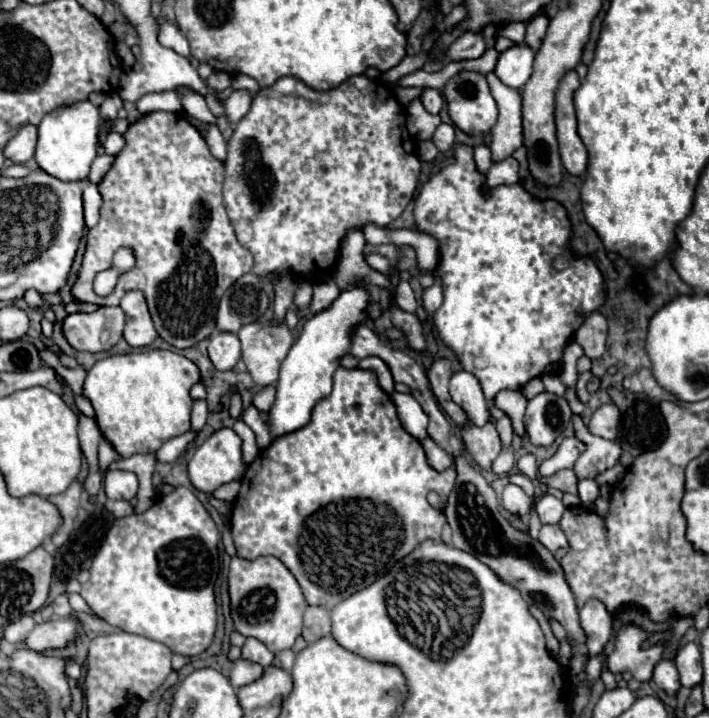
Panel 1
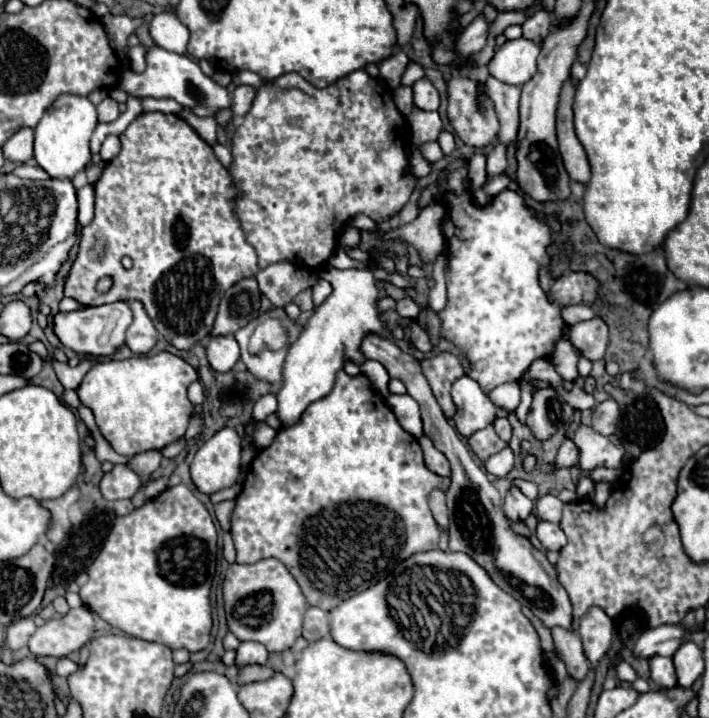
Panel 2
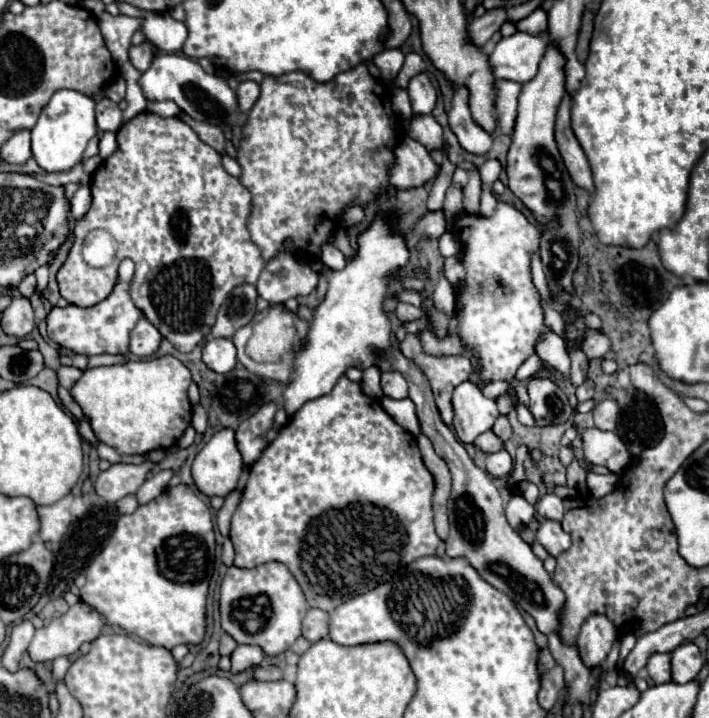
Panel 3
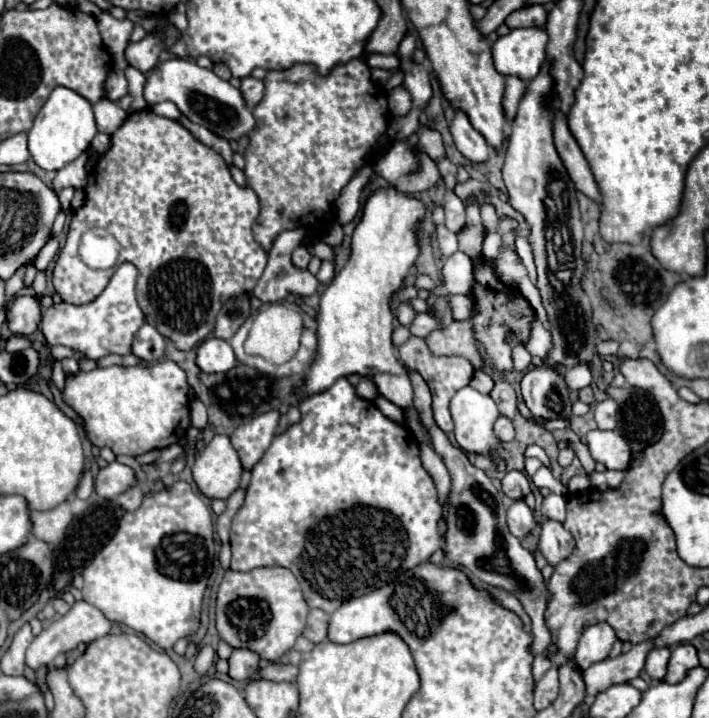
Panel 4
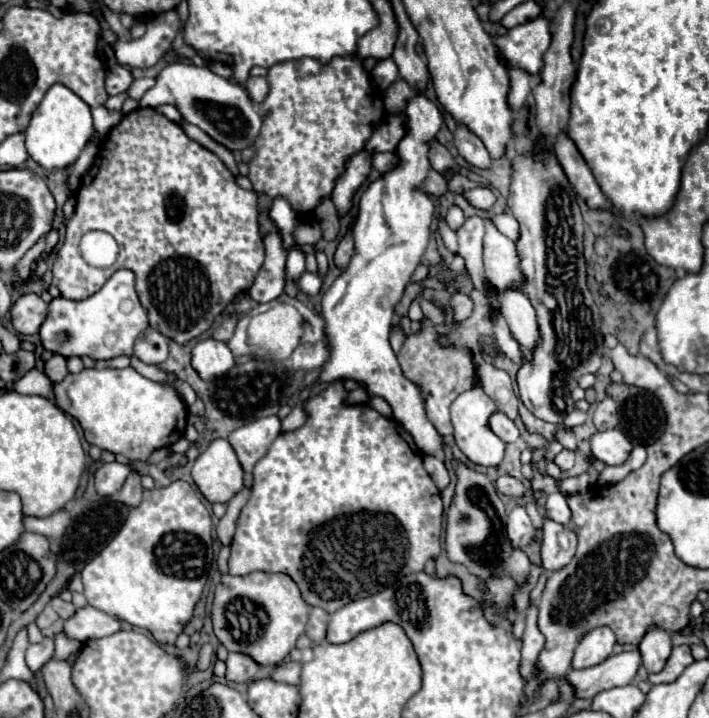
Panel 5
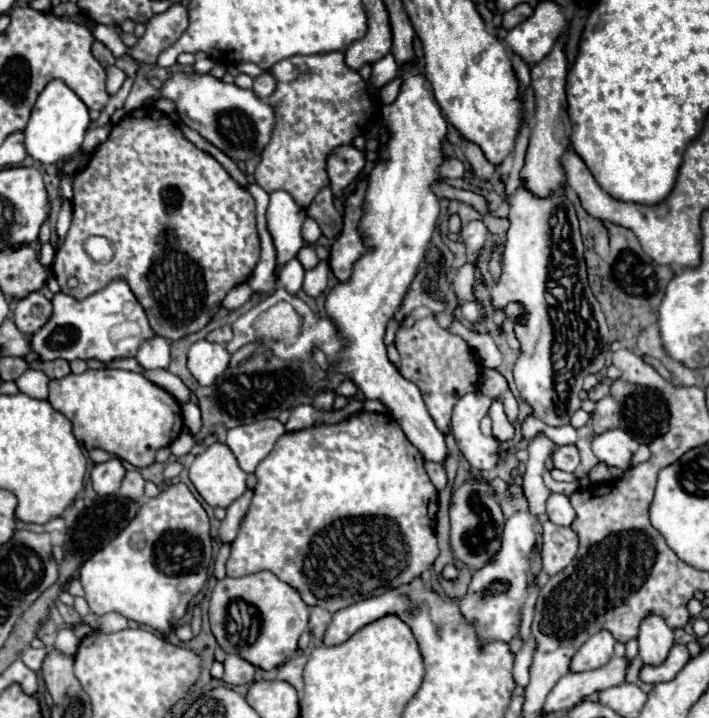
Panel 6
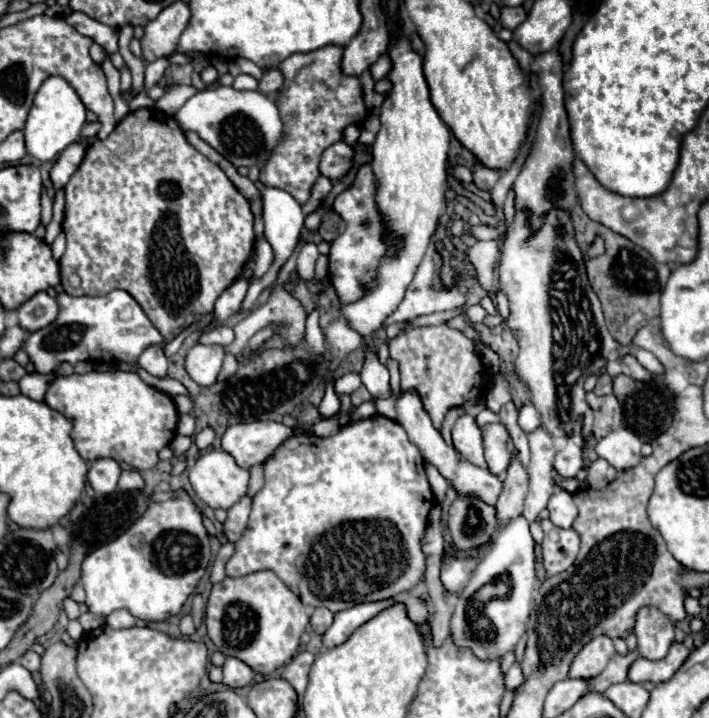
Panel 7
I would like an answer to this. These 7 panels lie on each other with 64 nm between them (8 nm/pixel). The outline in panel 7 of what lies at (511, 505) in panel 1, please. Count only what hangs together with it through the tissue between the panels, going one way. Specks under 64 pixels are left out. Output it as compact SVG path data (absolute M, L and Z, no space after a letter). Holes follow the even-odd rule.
M518 516L516 520L510 520L502 532L498 532L492 550L478 562L472 580L468 582L468 586L464 588L464 592L458 596L458 604L450 622L450 634L454 636L456 644L460 646L468 646L474 650L474 654L482 660L488 658L498 658L504 656L508 650L514 650L520 636L524 634L524 626L530 614L530 600L532 600L532 592L534 592L534 584L536 584L536 574L534 574L534 538L530 534L530 522L524 516ZM500 576L508 576L510 578L510 594L506 598L492 598L484 604L482 608L482 616L486 616L492 622L494 628L494 638L492 640L478 640L474 638L472 630L470 630L470 616L466 612L468 602L472 600L474 592L480 590L484 584L488 584L490 580L496 580Z

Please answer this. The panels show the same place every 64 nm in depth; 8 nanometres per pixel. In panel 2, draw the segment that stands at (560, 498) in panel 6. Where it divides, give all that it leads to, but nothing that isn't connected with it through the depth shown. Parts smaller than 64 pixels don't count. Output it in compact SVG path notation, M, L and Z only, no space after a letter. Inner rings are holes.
M546 494L542 498L536 500L536 516L538 520L546 520L546 522L560 522L562 518L562 500L556 498L554 494Z

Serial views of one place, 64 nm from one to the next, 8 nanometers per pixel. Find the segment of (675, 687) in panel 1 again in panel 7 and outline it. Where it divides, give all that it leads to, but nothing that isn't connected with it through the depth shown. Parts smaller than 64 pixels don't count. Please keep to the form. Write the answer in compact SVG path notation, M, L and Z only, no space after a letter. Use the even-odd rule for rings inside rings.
M642 608L636 620L638 652L648 660L662 660L674 642L674 624L656 608Z

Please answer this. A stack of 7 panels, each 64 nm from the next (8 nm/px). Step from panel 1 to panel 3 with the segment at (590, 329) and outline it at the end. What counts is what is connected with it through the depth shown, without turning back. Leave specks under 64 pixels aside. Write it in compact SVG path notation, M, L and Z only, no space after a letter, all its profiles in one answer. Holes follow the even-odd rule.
M588 330L586 338L580 340L580 348L582 348L582 352L586 354L588 360L602 358L602 350L610 350L610 340L608 340L608 336L604 332Z

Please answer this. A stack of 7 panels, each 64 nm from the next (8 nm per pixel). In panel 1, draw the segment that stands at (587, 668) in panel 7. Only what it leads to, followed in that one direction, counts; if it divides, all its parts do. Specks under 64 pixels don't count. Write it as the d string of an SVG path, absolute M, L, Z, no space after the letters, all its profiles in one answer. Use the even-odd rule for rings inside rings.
M588 600L580 608L580 624L588 638L588 654L600 654L612 632L612 614L600 600Z

